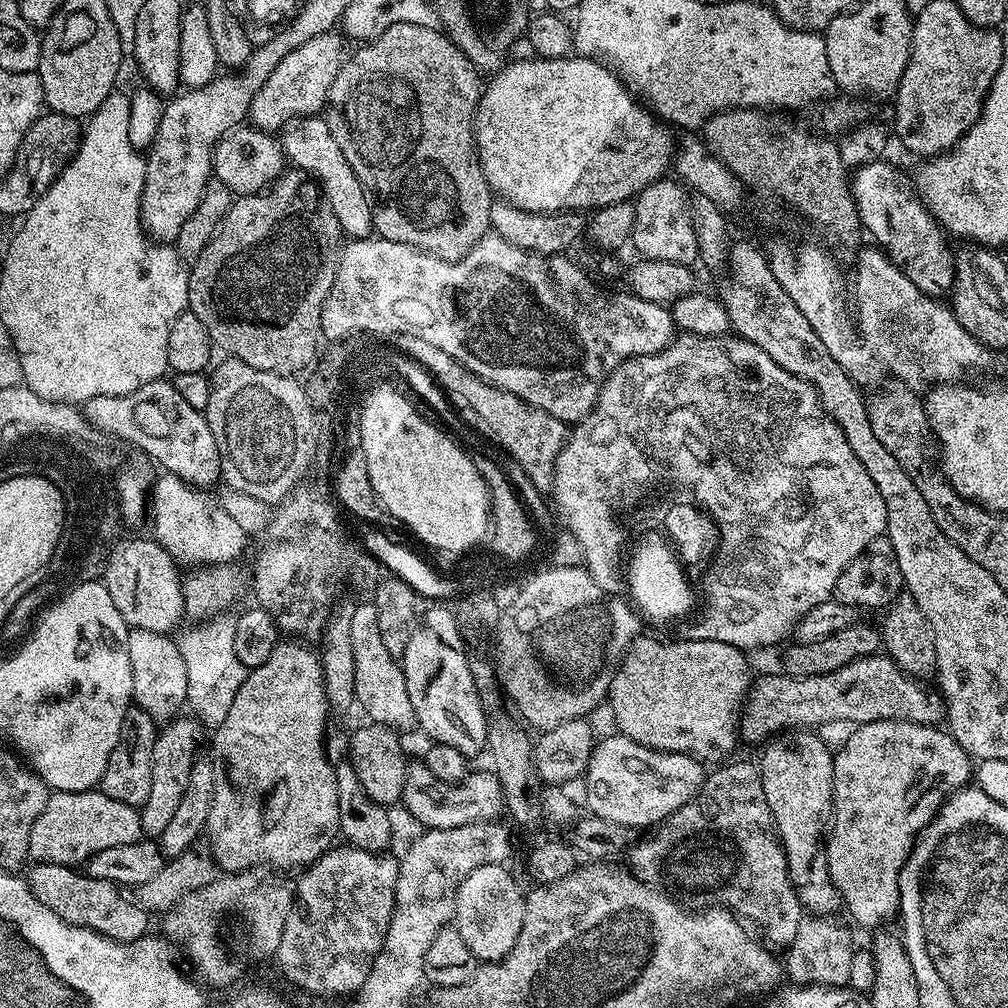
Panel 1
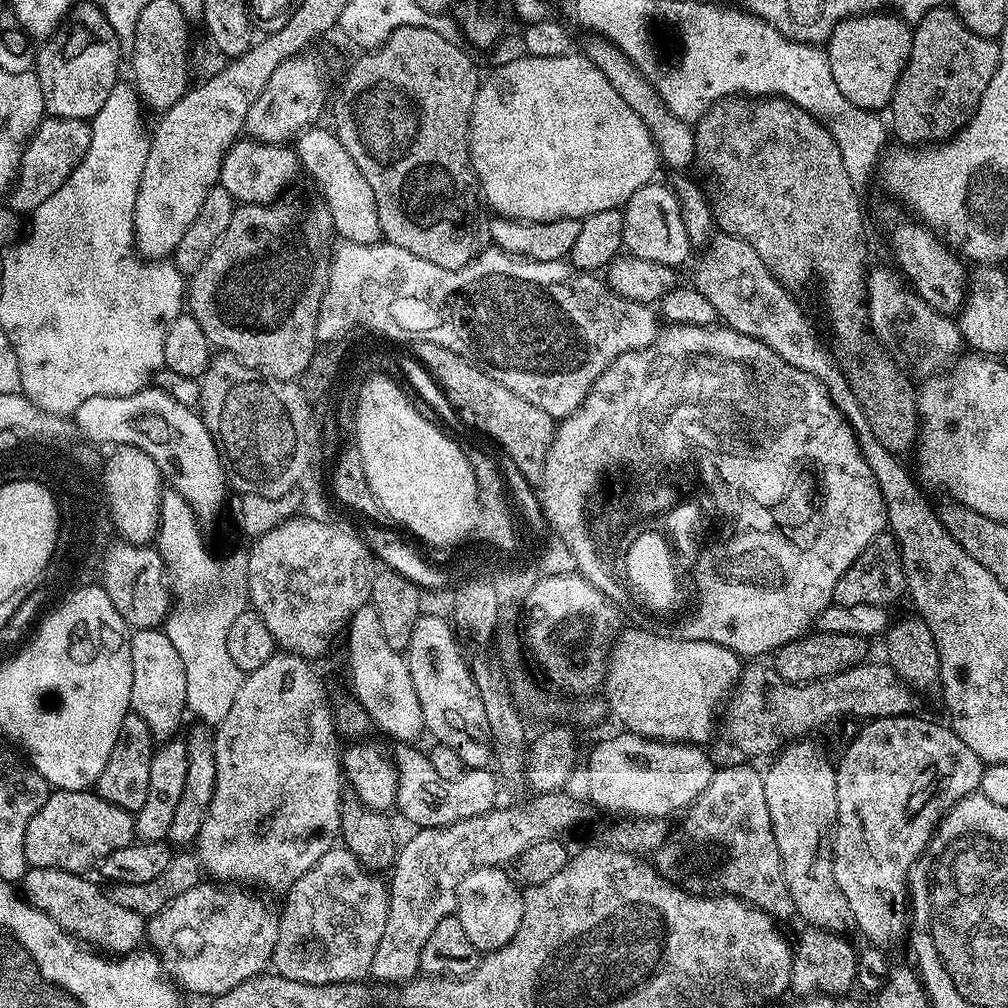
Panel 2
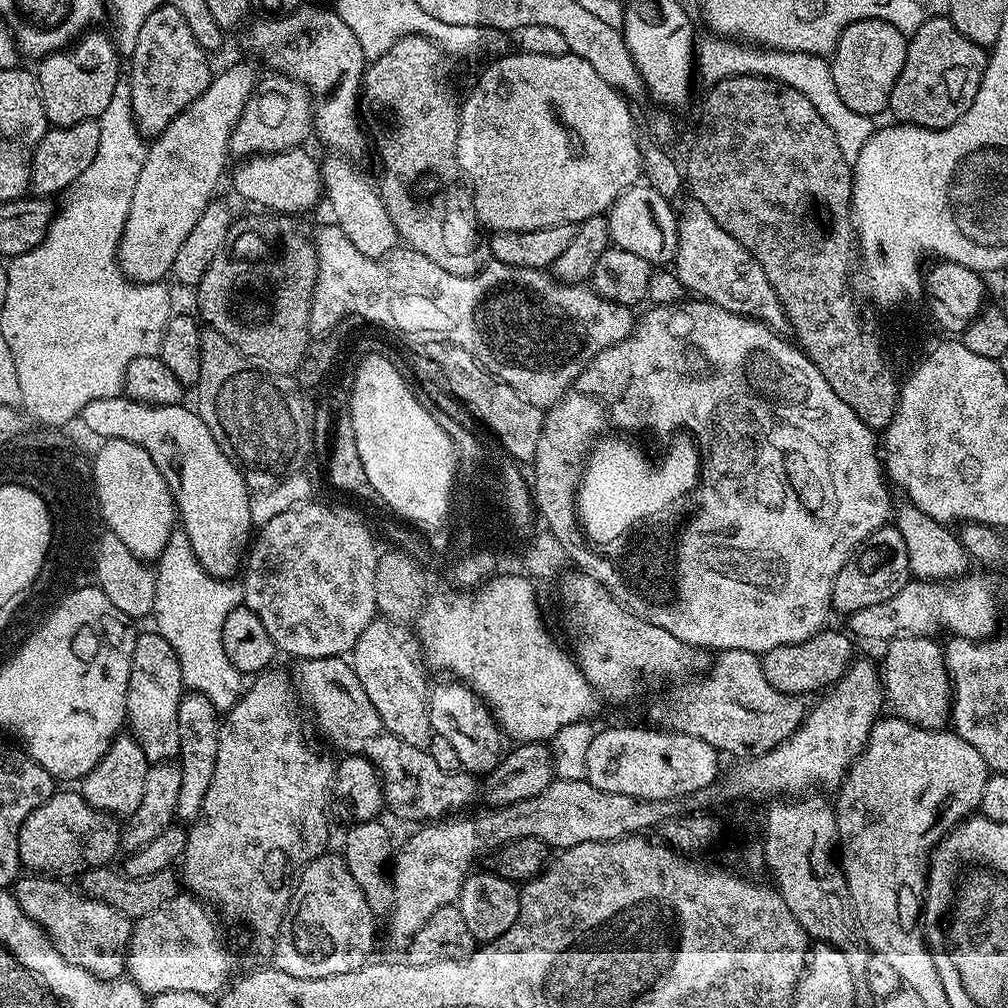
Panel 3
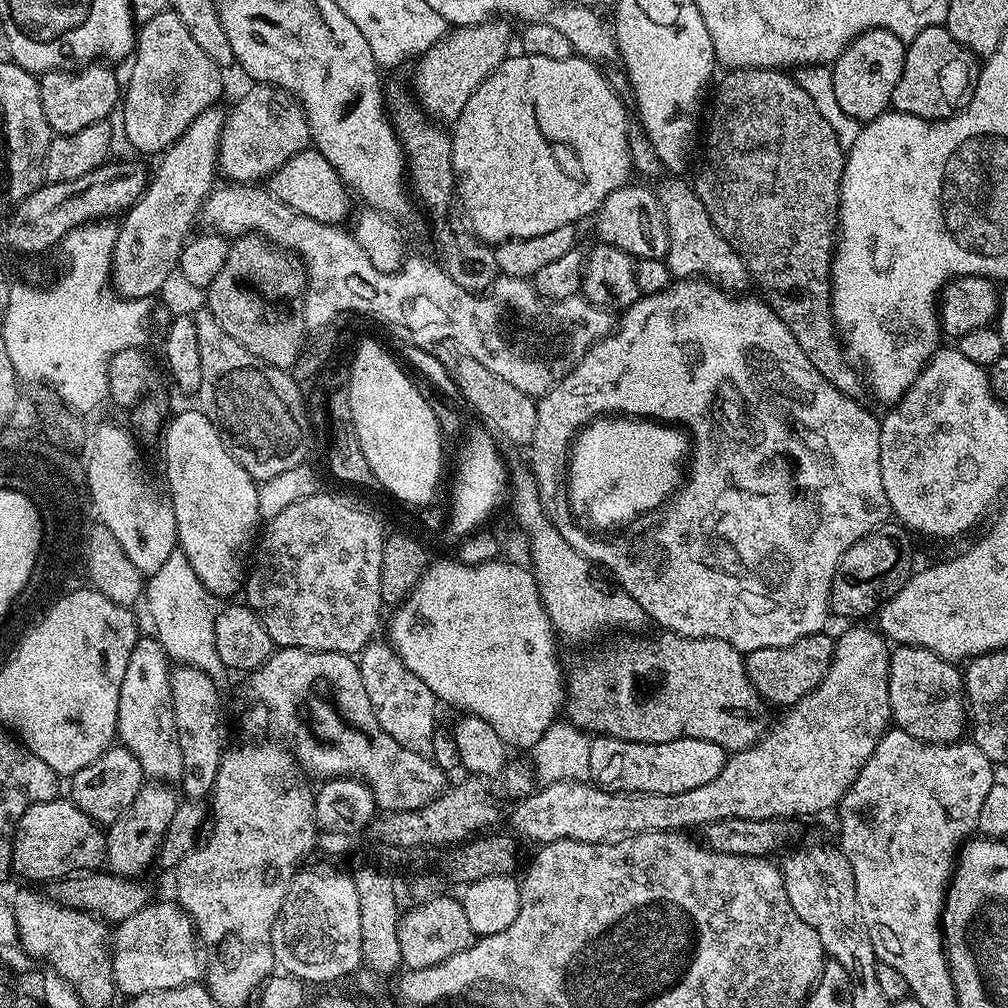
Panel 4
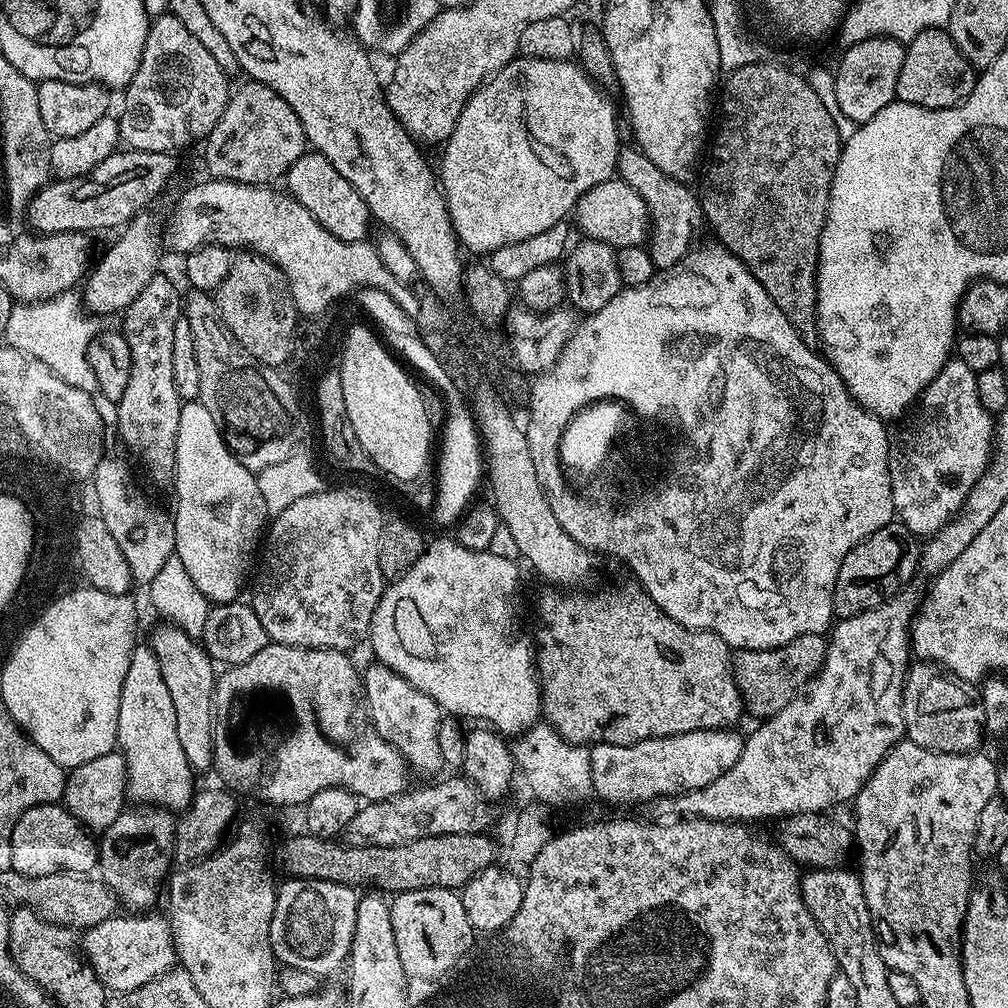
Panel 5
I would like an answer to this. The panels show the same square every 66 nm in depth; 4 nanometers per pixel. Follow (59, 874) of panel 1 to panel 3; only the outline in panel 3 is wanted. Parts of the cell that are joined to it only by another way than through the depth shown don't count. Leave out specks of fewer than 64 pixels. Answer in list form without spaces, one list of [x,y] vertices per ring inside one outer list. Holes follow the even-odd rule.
[[[24,874],[14,885],[14,895],[18,906],[51,940],[64,961],[77,964],[101,980],[123,977],[133,921],[114,906],[106,906],[106,902],[92,900],[77,889],[76,893],[68,884],[47,874]]]

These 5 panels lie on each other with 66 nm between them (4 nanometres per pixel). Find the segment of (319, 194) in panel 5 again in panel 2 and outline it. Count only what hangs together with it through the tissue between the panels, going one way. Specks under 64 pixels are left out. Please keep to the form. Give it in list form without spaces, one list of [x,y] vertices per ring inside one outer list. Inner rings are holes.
[[[240,138],[235,141],[221,162],[218,184],[240,204],[274,204],[285,195],[284,187],[295,178],[296,172],[300,171],[300,158],[291,147]]]

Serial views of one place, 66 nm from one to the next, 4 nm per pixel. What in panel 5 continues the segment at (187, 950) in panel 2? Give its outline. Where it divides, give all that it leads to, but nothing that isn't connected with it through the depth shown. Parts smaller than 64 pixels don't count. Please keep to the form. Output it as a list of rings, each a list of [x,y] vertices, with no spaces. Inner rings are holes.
[[[117,914],[98,922],[98,926],[83,929],[82,955],[94,974],[103,982],[109,993],[119,994],[138,990],[154,978],[177,967],[176,944],[172,940],[172,925],[167,915]]]

